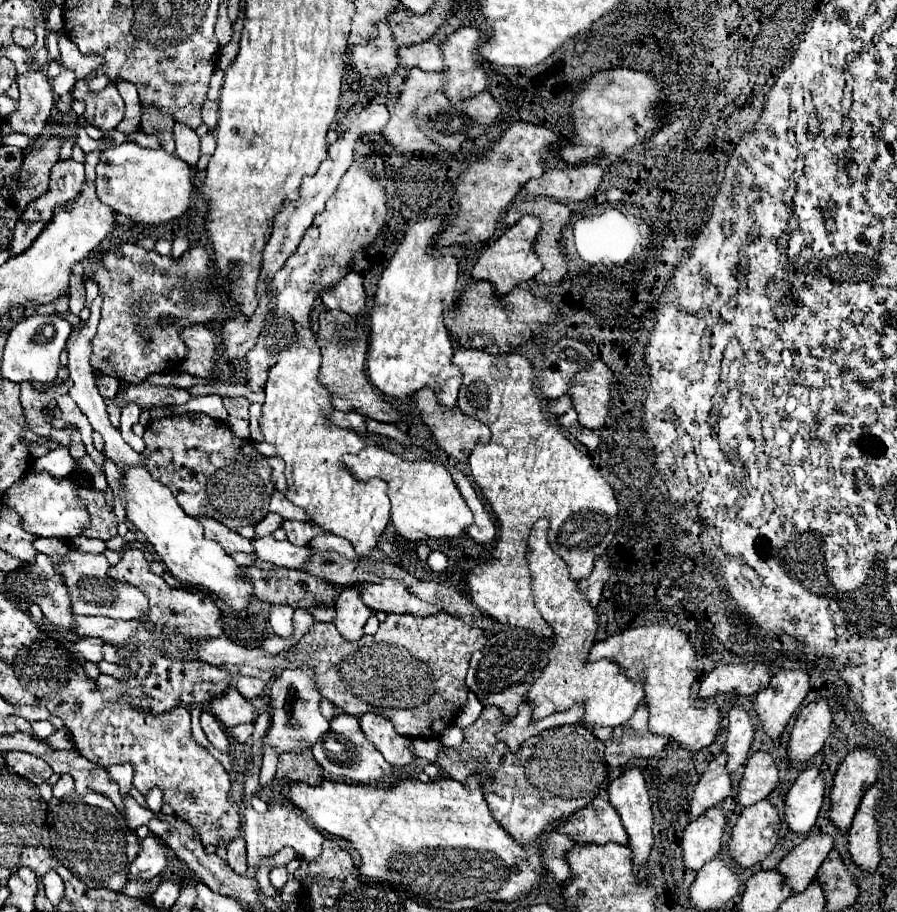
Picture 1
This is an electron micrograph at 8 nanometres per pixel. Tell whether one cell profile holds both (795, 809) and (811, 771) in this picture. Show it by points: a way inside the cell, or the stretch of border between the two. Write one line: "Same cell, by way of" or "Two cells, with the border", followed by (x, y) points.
Same cell, by way of (809, 790)

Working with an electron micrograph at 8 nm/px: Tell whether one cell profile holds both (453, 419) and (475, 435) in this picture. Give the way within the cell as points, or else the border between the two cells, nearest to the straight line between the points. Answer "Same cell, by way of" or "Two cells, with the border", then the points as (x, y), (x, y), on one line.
Same cell, by way of (464, 428)

